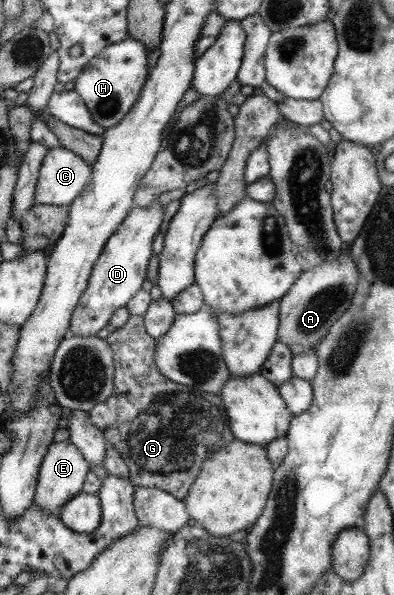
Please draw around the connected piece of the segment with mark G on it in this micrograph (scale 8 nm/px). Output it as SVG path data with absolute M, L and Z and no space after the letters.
M132 315L126 325L113 329L105 340L113 351L115 388L103 404L87 412L88 417L96 429L102 431L107 443L120 452L120 457L129 467L132 484L155 487L183 500L203 472L204 462L230 441L237 440L236 434L232 433L227 405L218 396L177 384L160 373L155 361L157 341L146 330L145 317Z

